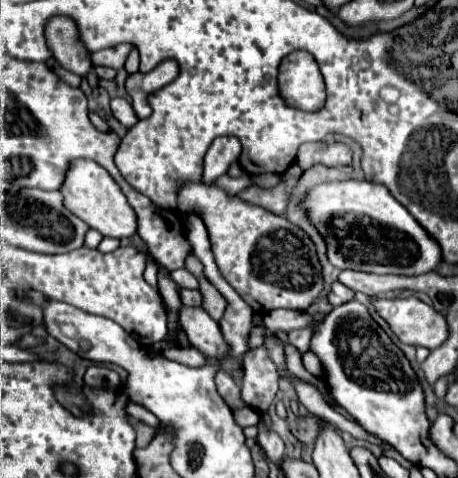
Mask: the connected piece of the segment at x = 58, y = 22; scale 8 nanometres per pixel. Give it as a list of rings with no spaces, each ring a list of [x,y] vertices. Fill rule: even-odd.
[[[52,17],[46,25],[46,37],[48,45],[54,53],[54,59],[72,73],[88,73],[88,83],[96,87],[98,77],[92,71],[90,53],[84,49],[84,45],[78,39],[78,29],[72,19],[68,17]]]

